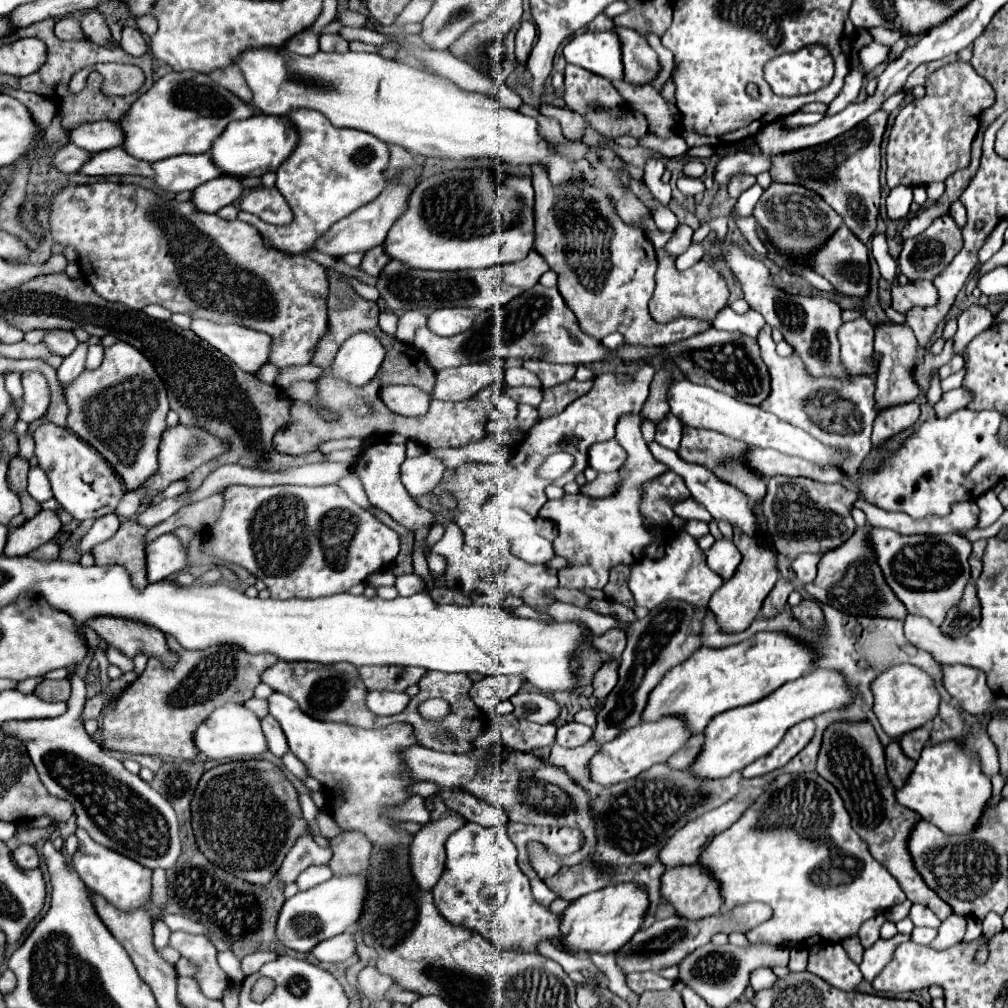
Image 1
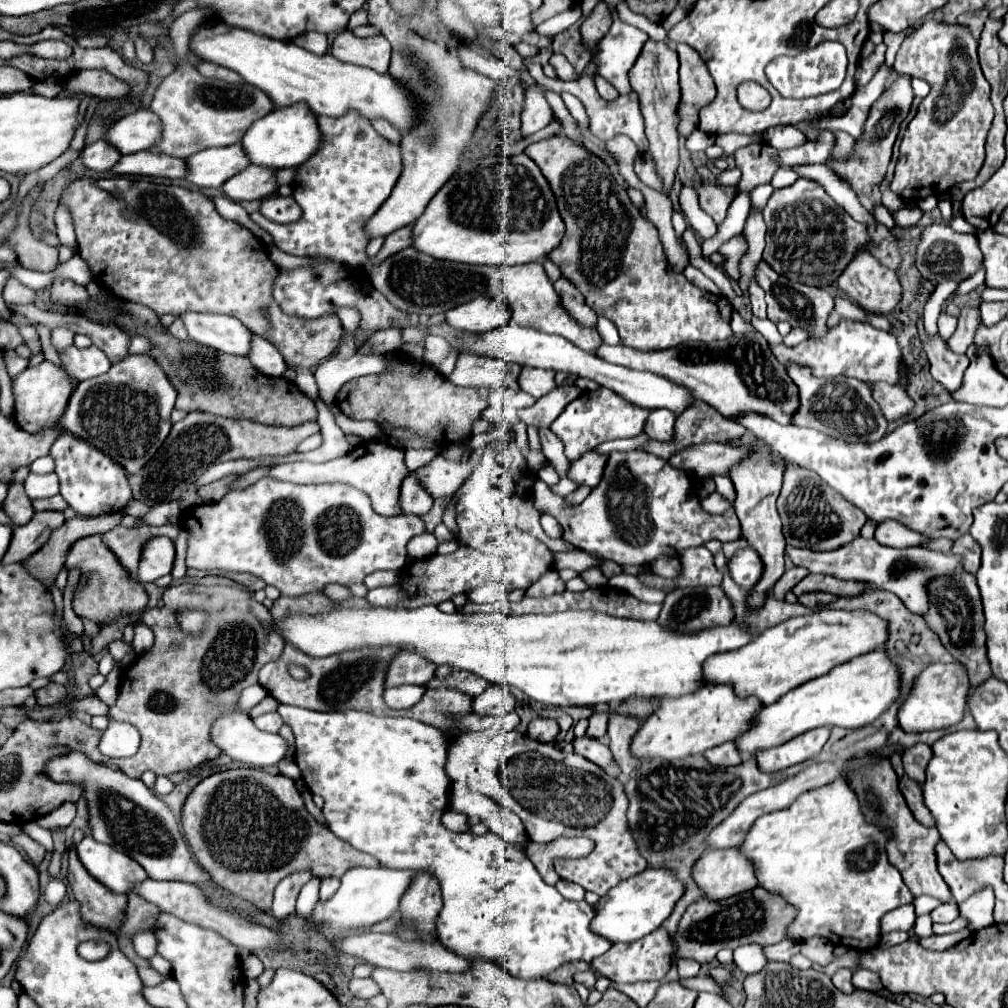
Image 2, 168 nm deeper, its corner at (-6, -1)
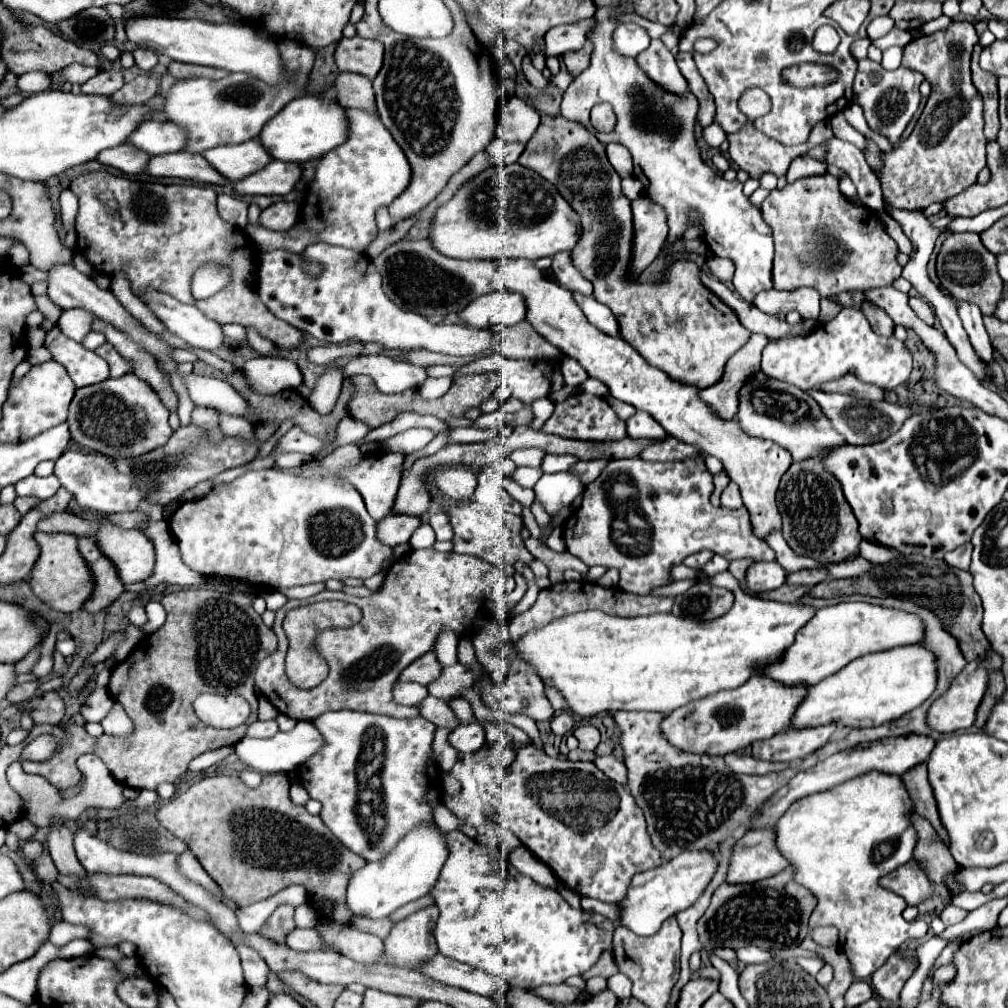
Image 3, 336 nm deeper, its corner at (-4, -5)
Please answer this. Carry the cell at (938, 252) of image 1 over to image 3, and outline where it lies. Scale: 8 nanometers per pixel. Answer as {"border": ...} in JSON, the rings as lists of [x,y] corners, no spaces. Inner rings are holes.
{"border":[[[950,233],[936,257],[936,275],[944,289],[962,301],[978,305],[982,315],[992,315],[998,299],[1002,297],[1002,279],[996,271],[996,257],[982,245],[978,233]]]}

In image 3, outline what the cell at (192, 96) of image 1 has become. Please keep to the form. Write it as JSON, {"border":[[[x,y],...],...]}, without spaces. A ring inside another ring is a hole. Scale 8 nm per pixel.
{"border":[[[282,39],[278,41],[278,49],[284,55],[284,65],[292,71],[298,71],[300,77],[292,85],[282,87],[270,87],[246,73],[230,73],[228,77],[220,81],[210,79],[184,79],[176,81],[168,95],[164,97],[164,109],[168,121],[180,125],[186,131],[186,147],[188,153],[204,153],[206,149],[218,147],[218,145],[234,145],[244,143],[260,135],[266,121],[270,121],[288,101],[298,97],[300,85],[304,77],[312,71],[312,65],[316,61],[316,53],[312,47]],[[202,149],[202,151],[198,151]]]}

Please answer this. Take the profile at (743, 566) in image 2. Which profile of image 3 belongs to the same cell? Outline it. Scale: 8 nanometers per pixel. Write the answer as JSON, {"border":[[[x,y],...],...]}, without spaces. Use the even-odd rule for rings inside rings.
{"border":[[[754,561],[746,571],[746,589],[750,593],[764,593],[778,589],[786,579],[786,571],[776,563]]]}

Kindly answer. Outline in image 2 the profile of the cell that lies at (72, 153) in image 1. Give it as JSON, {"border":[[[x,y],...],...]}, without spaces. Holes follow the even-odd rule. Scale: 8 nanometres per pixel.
{"border":[[[96,141],[82,149],[84,165],[94,171],[110,171],[120,161],[120,157],[122,153],[106,141]]]}

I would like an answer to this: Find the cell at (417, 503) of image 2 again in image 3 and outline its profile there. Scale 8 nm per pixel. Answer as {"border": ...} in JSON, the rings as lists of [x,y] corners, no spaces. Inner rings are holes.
{"border":[[[390,513],[378,521],[378,539],[392,547],[408,543],[420,523],[420,517],[408,517],[406,513]]]}

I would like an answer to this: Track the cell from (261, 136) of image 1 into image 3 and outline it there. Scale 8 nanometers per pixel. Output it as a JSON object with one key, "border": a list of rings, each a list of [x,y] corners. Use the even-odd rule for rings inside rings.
{"border":[[[302,95],[292,99],[268,125],[264,125],[264,133],[260,133],[258,141],[270,153],[272,159],[280,159],[286,163],[306,163],[310,159],[320,159],[324,153],[332,151],[346,141],[346,117],[344,107],[338,103],[330,103],[318,95]]]}

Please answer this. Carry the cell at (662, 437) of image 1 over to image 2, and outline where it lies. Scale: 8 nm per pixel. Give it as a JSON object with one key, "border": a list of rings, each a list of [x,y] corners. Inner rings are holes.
{"border":[[[652,409],[644,423],[644,433],[658,441],[670,441],[674,435],[674,421],[676,415],[668,409]]]}

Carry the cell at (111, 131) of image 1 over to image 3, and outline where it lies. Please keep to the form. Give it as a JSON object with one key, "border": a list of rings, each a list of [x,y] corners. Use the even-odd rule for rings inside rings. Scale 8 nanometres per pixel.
{"border":[[[144,121],[140,123],[128,137],[130,145],[134,145],[140,151],[146,151],[148,155],[164,155],[182,151],[186,143],[186,133],[178,125],[170,121]]]}

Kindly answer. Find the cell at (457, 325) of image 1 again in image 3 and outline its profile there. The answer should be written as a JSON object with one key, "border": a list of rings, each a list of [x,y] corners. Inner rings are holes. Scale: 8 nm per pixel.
{"border":[[[494,291],[474,299],[458,313],[458,317],[464,323],[484,323],[470,327],[486,329],[490,325],[516,325],[524,319],[524,313],[526,307],[522,295],[510,291]]]}

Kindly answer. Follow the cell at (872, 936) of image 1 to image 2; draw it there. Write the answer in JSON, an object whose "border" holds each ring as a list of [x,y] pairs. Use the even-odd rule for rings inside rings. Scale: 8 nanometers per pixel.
{"border":[[[914,905],[898,907],[896,911],[886,913],[884,917],[884,933],[890,931],[910,931],[914,925]]]}

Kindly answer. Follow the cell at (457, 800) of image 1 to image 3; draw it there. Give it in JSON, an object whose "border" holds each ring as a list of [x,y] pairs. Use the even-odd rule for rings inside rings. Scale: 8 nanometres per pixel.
{"border":[[[524,845],[514,847],[514,849],[508,853],[508,861],[510,861],[510,865],[512,865],[518,873],[532,877],[532,879],[538,881],[540,885],[550,887],[550,889],[562,889],[562,883],[554,877],[554,873],[548,869],[548,865],[544,865],[538,857],[534,857]]]}

